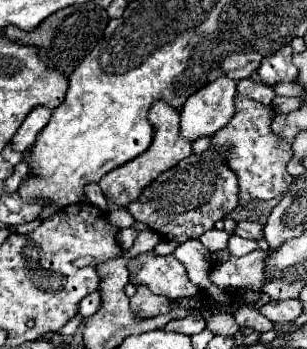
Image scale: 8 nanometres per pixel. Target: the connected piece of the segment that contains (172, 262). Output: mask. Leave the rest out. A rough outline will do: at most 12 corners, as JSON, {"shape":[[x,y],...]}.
{"shape":[[153,251],[127,265],[135,287],[167,299],[195,297],[187,271],[173,255]]}

